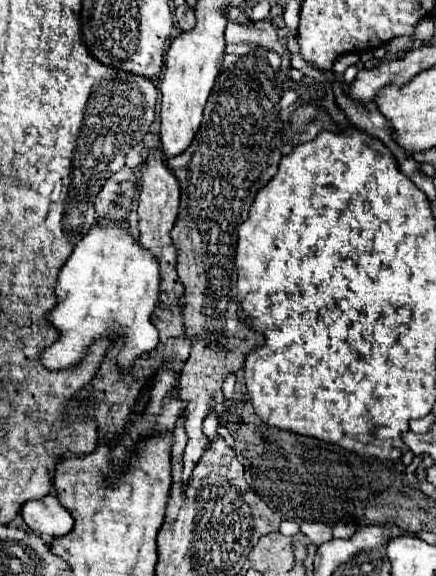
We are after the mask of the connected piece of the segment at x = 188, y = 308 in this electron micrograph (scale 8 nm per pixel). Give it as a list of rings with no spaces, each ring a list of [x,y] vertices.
[[[241,56],[235,66],[227,68],[219,74],[215,88],[205,106],[205,118],[195,134],[191,146],[175,156],[169,158],[165,164],[173,170],[179,188],[181,188],[181,206],[175,228],[171,230],[171,240],[177,252],[177,274],[181,284],[185,286],[183,296],[179,298],[185,336],[191,340],[191,356],[187,358],[183,372],[175,384],[175,390],[169,396],[185,402],[185,430],[189,436],[185,454],[183,454],[183,482],[189,480],[195,464],[203,456],[209,446],[209,438],[203,434],[201,426],[209,414],[217,418],[225,412],[225,396],[221,392],[223,382],[229,374],[237,374],[247,358],[247,354],[263,344],[261,334],[257,334],[249,324],[237,318],[237,292],[235,292],[235,242],[239,226],[249,216],[249,208],[257,196],[257,192],[277,174],[281,150],[283,150],[283,124],[279,120],[279,108],[269,102],[265,96],[261,82],[255,78],[261,60],[255,56]]]

